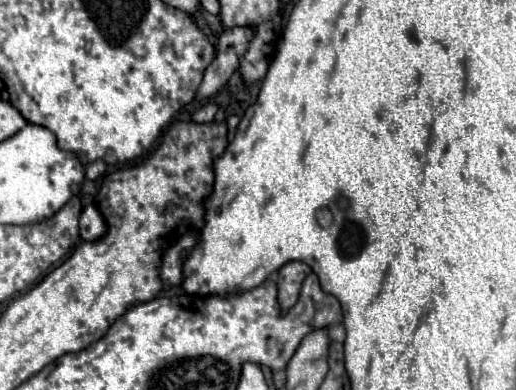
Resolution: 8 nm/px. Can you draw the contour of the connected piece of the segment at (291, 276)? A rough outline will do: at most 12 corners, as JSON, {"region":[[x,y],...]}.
{"region":[[301,261],[279,269],[277,289],[281,315],[299,299],[303,279],[311,269]]}

